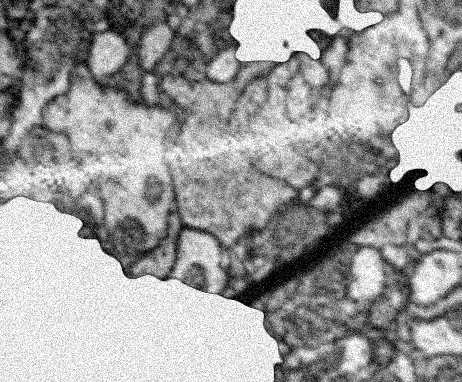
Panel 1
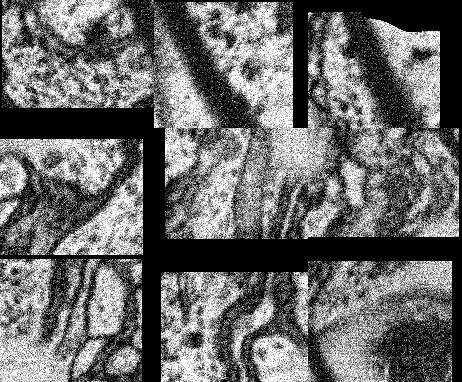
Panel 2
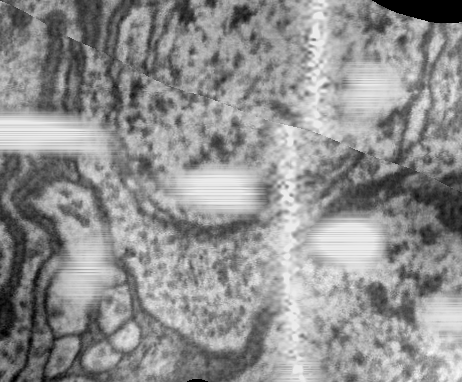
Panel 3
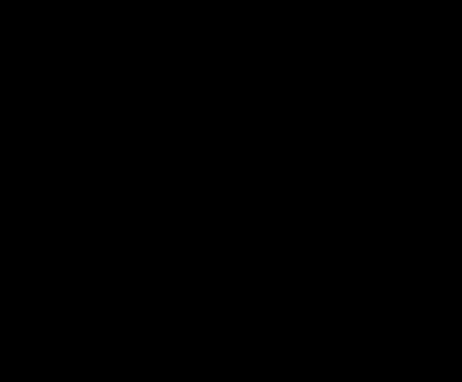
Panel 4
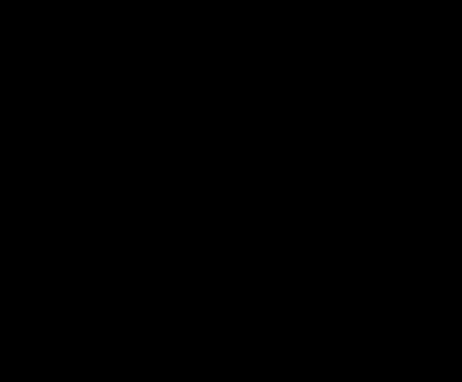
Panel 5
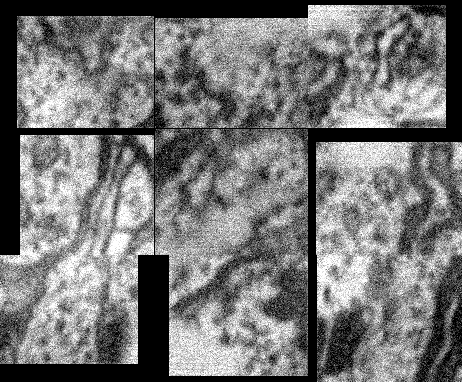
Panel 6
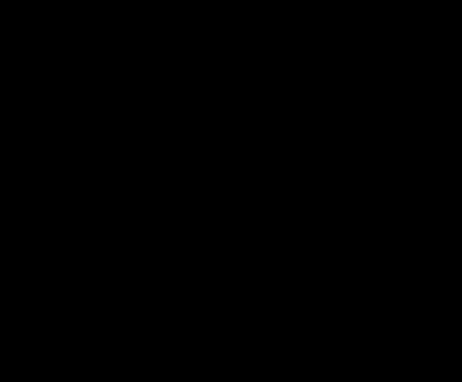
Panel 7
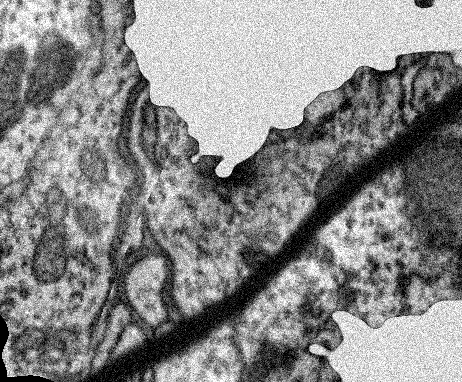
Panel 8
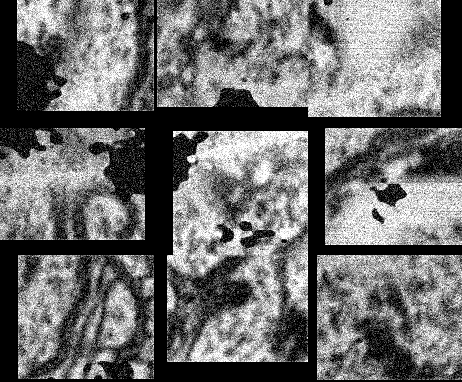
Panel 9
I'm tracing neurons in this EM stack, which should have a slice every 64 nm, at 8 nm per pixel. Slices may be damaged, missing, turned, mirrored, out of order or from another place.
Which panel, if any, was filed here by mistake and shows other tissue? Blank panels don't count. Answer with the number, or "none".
1

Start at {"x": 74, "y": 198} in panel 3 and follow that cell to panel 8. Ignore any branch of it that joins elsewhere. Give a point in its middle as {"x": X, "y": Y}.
{"x": 143, "y": 288}

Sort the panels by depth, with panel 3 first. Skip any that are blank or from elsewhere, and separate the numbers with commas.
3, 2, 9, 6, 8

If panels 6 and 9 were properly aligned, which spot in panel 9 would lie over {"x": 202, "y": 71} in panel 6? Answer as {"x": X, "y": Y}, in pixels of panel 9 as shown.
{"x": 352, "y": 308}

